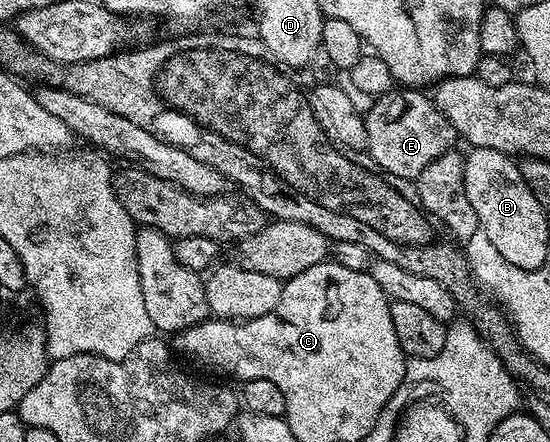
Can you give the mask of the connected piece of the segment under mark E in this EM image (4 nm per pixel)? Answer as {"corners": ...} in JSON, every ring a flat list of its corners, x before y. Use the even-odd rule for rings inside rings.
{"corners":[[394,87,383,97,376,99,368,112,364,113,366,123,366,150,373,166,390,175,415,179,434,159,449,152,458,141,456,129,442,115,435,100,427,92,416,87]]}

